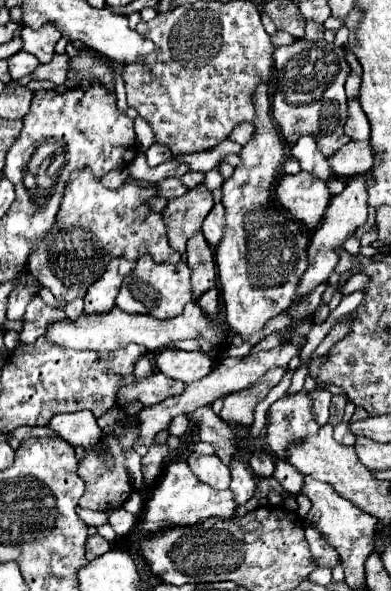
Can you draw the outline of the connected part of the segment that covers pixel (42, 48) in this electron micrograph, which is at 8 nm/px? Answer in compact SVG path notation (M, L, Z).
M50 24L40 26L38 30L32 30L32 28L24 26L24 30L22 30L24 52L34 54L42 64L46 64L54 56L54 46L60 40L60 36L62 34L54 26L50 26Z

